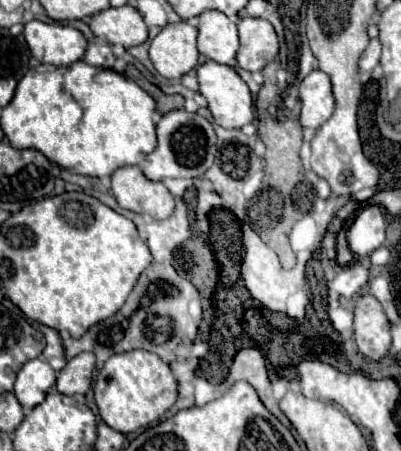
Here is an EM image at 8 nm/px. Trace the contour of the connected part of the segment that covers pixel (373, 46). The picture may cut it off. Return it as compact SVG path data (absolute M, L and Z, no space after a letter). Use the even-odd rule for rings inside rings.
M373 38L369 42L369 46L365 48L365 52L361 54L361 58L359 58L359 70L361 72L373 70L379 64L379 56L381 56L381 44L379 44L377 38Z

